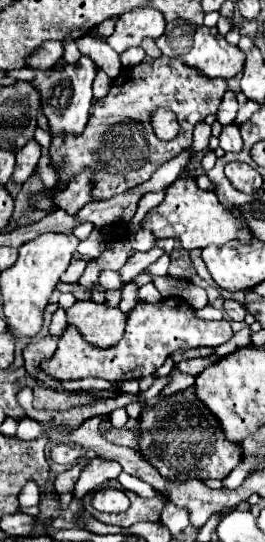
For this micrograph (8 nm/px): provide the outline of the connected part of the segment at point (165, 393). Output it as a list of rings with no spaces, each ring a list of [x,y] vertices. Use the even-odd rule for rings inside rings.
[[[174,366],[172,372],[168,374],[168,384],[160,390],[158,398],[168,398],[168,396],[172,396],[172,394],[176,394],[176,392],[182,392],[182,390],[190,388],[192,384],[194,384],[194,376],[182,372],[178,366]]]

